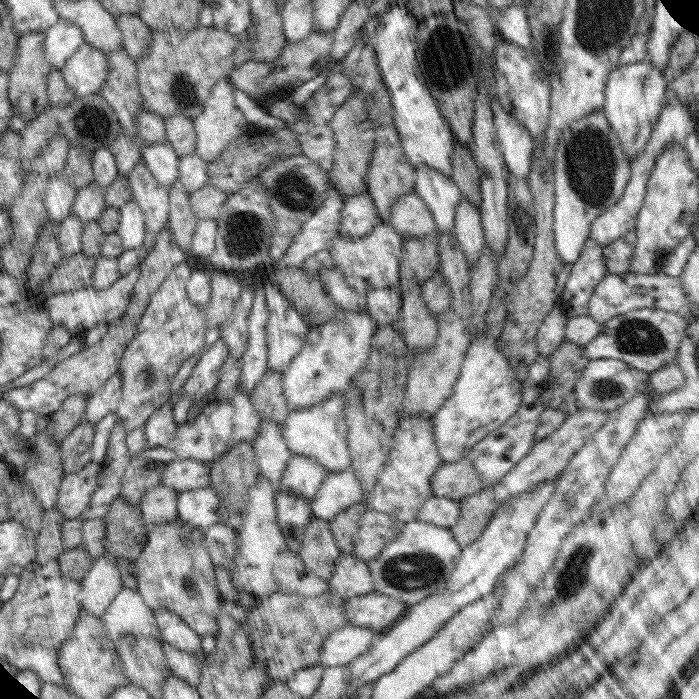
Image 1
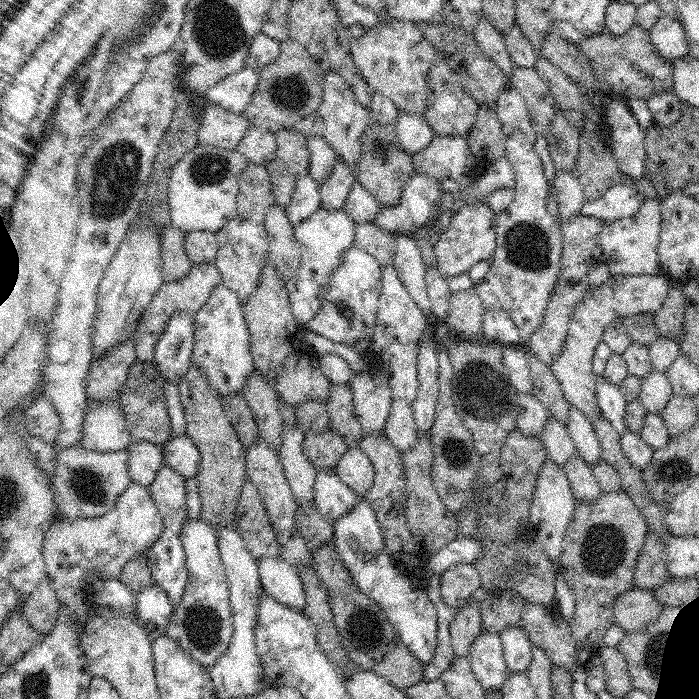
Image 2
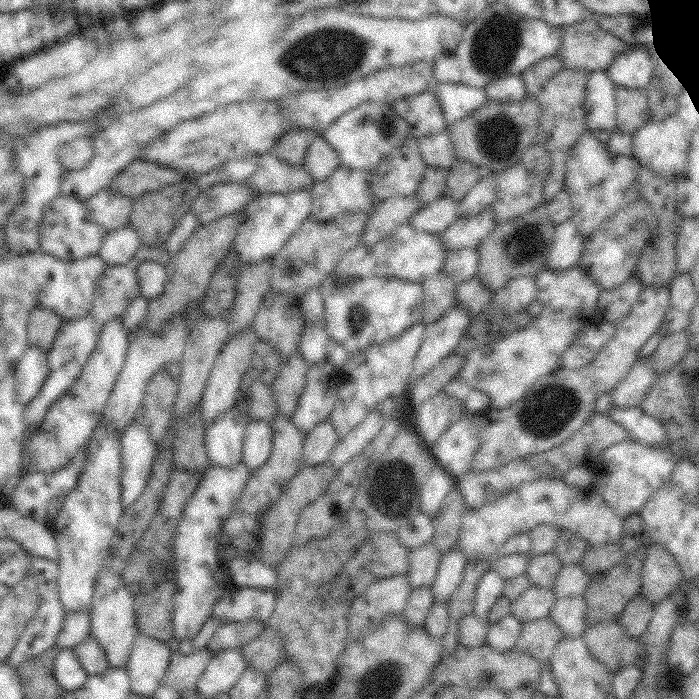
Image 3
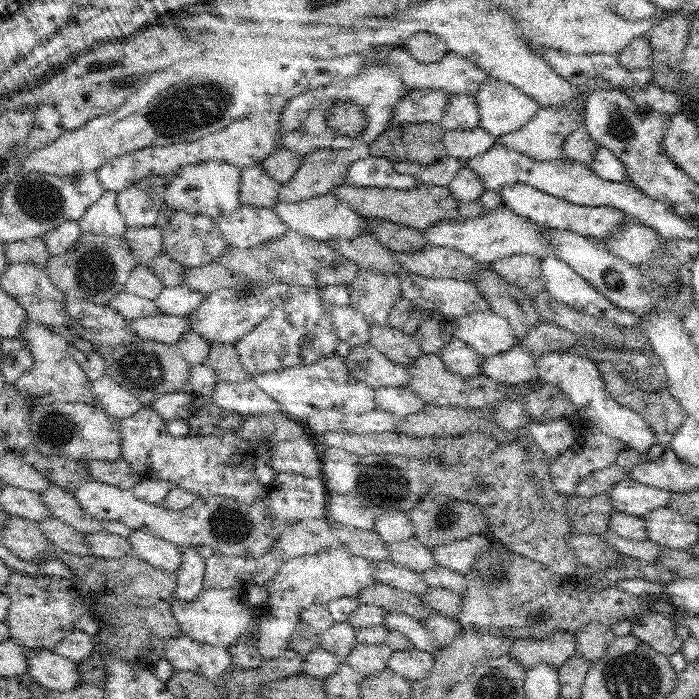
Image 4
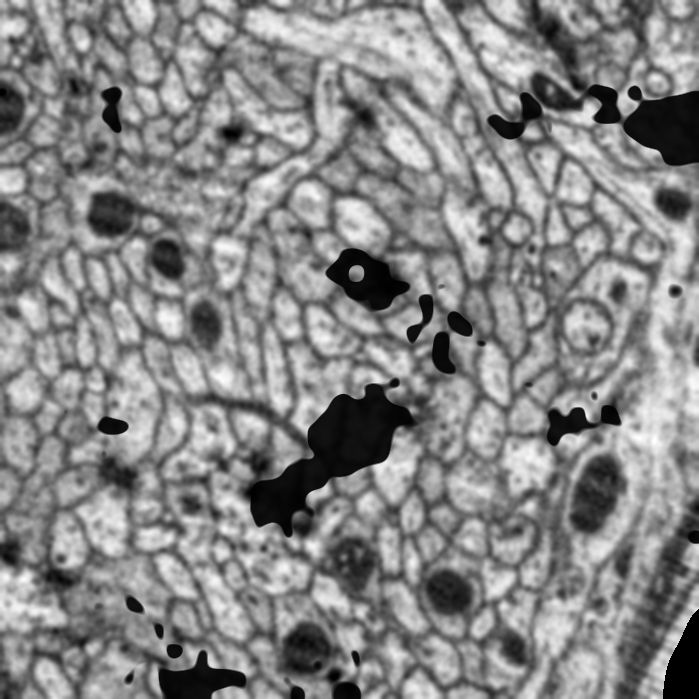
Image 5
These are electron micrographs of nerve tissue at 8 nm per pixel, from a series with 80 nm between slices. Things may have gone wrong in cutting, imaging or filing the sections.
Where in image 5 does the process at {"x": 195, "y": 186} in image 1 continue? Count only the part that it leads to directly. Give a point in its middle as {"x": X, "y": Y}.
{"x": 143, "y": 303}

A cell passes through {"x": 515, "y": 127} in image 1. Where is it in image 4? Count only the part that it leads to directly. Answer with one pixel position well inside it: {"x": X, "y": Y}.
{"x": 567, "y": 287}

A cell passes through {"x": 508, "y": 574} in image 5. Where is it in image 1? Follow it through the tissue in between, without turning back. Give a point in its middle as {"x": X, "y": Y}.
{"x": 341, "y": 649}

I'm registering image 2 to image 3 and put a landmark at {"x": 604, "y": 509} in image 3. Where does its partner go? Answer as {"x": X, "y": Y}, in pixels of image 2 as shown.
{"x": 637, "y": 280}

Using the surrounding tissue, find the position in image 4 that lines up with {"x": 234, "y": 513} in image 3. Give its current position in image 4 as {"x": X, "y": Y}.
{"x": 528, "y": 392}

